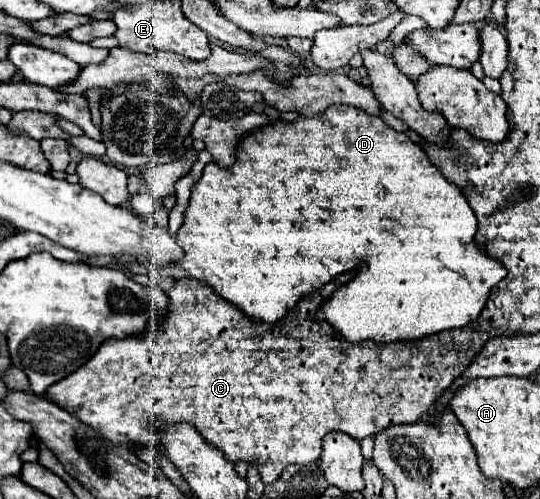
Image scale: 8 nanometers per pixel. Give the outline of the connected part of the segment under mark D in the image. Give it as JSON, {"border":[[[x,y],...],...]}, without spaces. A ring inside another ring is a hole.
{"border":[[[334,104],[326,112],[314,116],[314,118],[298,118],[294,122],[282,122],[276,120],[270,126],[264,126],[252,134],[248,134],[242,144],[238,146],[238,160],[232,168],[218,168],[214,162],[210,162],[204,168],[202,178],[192,188],[190,204],[184,212],[184,224],[178,230],[176,242],[184,250],[184,260],[180,266],[196,280],[206,282],[212,290],[216,290],[224,300],[234,304],[238,310],[242,310],[248,318],[254,318],[256,322],[276,322],[286,316],[296,302],[319,290],[326,282],[330,282],[334,276],[356,270],[356,276],[340,286],[330,298],[318,310],[314,320],[326,320],[340,336],[348,338],[348,342],[362,342],[362,340],[376,340],[376,342],[406,342],[406,340],[420,340],[424,336],[450,330],[450,328],[462,328],[478,318],[482,312],[490,290],[494,284],[498,284],[506,276],[506,268],[494,258],[490,258],[482,248],[478,248],[474,234],[478,230],[476,216],[470,210],[466,196],[458,186],[448,182],[442,172],[428,160],[428,154],[416,146],[408,134],[392,130],[382,118],[374,118],[366,114],[364,110],[358,110],[356,106],[346,104]]]}

